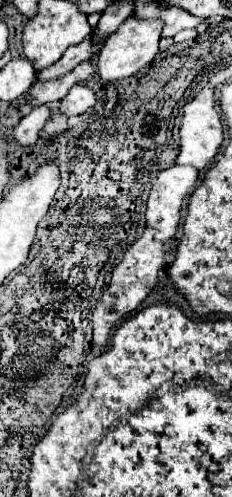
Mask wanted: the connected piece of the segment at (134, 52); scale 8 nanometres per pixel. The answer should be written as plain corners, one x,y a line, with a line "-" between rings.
135,16
127,18
123,26
115,34
111,34
97,58
99,64
99,76
105,80
121,80
127,76
133,76
143,66
147,66
153,60
153,54
159,52
159,38
161,38
163,24
159,20
139,20

